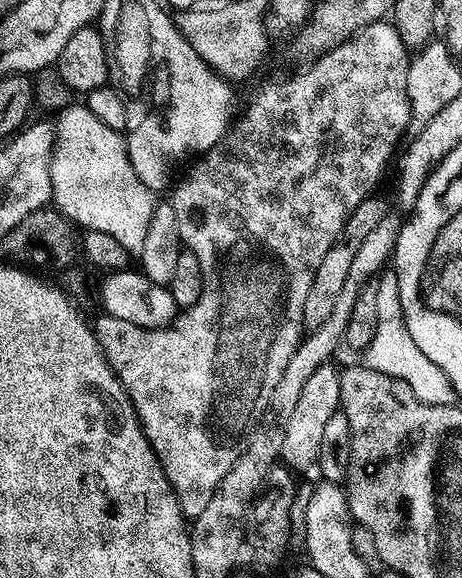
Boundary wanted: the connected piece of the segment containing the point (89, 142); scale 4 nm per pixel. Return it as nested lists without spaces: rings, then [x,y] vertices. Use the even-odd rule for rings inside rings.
[[[74,103],[69,109],[63,109],[55,118],[54,128],[56,131],[56,141],[52,144],[52,166],[50,167],[50,179],[52,180],[52,201],[55,208],[63,213],[73,226],[79,227],[81,230],[93,229],[94,231],[106,231],[106,235],[110,235],[113,239],[118,239],[118,243],[122,243],[122,247],[130,255],[139,255],[142,251],[142,243],[146,240],[146,231],[150,231],[150,219],[154,215],[158,204],[157,198],[154,199],[153,190],[146,187],[146,183],[142,183],[142,179],[138,179],[138,175],[134,175],[134,167],[130,163],[130,155],[128,154],[128,142],[125,134],[118,129],[111,129],[106,125],[98,115],[94,115],[92,110],[88,109],[87,104]]]

